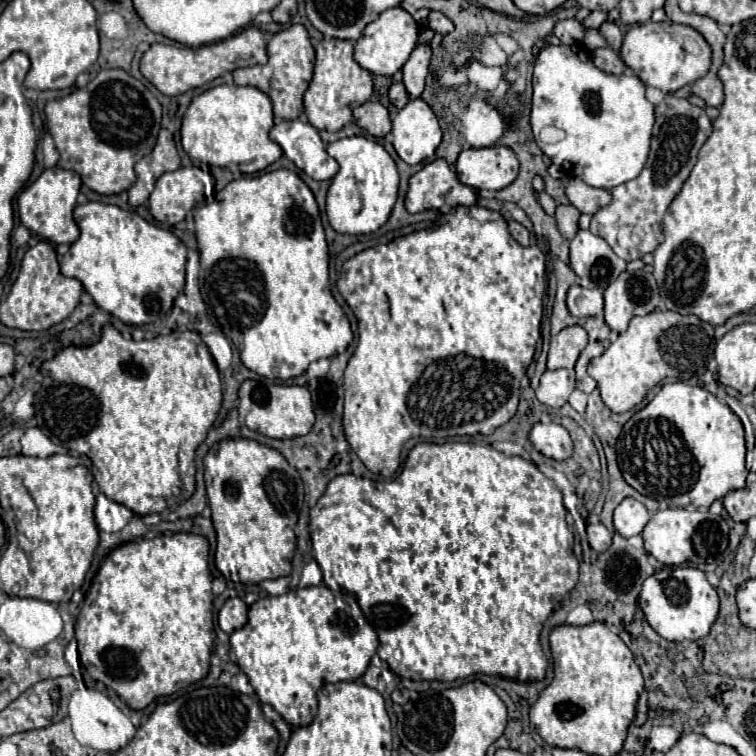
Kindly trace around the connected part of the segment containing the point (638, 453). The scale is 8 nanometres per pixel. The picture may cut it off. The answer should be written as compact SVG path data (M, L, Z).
M665 383L647 407L625 423L617 439L617 463L625 481L669 507L709 507L729 491L743 489L748 475L745 457L739 417L707 389L685 383Z

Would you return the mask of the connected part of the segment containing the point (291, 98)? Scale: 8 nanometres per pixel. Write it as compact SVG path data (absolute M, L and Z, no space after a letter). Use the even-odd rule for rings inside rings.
M291 25L273 35L267 45L269 61L265 65L253 65L245 69L233 71L233 81L237 85L251 85L267 93L273 101L273 113L281 119L297 119L303 109L303 93L309 87L313 77L313 63L315 63L315 49L311 45L309 33L303 25Z

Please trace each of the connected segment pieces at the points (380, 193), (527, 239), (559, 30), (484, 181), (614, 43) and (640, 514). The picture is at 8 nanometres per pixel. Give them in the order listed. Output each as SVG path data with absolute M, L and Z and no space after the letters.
M347 137L327 145L327 153L339 163L339 171L327 191L327 217L337 233L361 235L377 231L391 215L397 201L399 173L391 155L373 139Z
M509 221L509 231L511 231L513 239L515 239L519 245L523 245L523 247L529 247L529 245L531 245L531 233L529 233L523 225L519 225L517 221Z
M565 19L565 21L561 21L561 23L555 25L553 33L561 39L563 45L575 45L575 43L581 43L583 41L585 27L577 19Z
M493 145L483 149L463 149L455 163L461 183L473 189L499 191L511 185L519 173L519 161L515 153L505 145Z
M605 21L601 27L599 27L599 33L609 41L609 45L613 49L619 49L619 45L622 45L623 33L619 31L619 27L615 23L609 23Z
M623 499L615 513L613 513L613 523L617 533L621 533L623 537L633 537L639 535L643 531L643 527L649 521L649 511L643 503L635 501L635 499Z

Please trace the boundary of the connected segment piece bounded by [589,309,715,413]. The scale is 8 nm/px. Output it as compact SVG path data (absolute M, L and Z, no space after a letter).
M653 311L645 317L633 317L629 329L621 333L601 357L589 363L589 375L597 381L603 403L613 413L633 409L643 401L649 389L667 377L703 375L713 355L713 325L695 315L679 315L677 311Z

